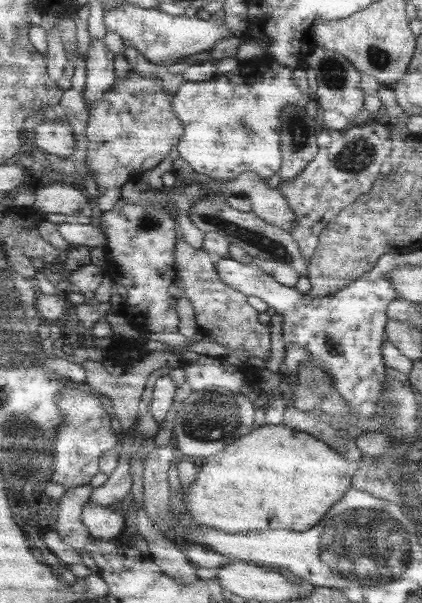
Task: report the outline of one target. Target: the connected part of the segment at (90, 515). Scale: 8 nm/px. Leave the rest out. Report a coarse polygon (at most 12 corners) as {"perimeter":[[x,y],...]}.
{"perimeter":[[90,502],[84,523],[94,539],[117,542],[126,517]]}

